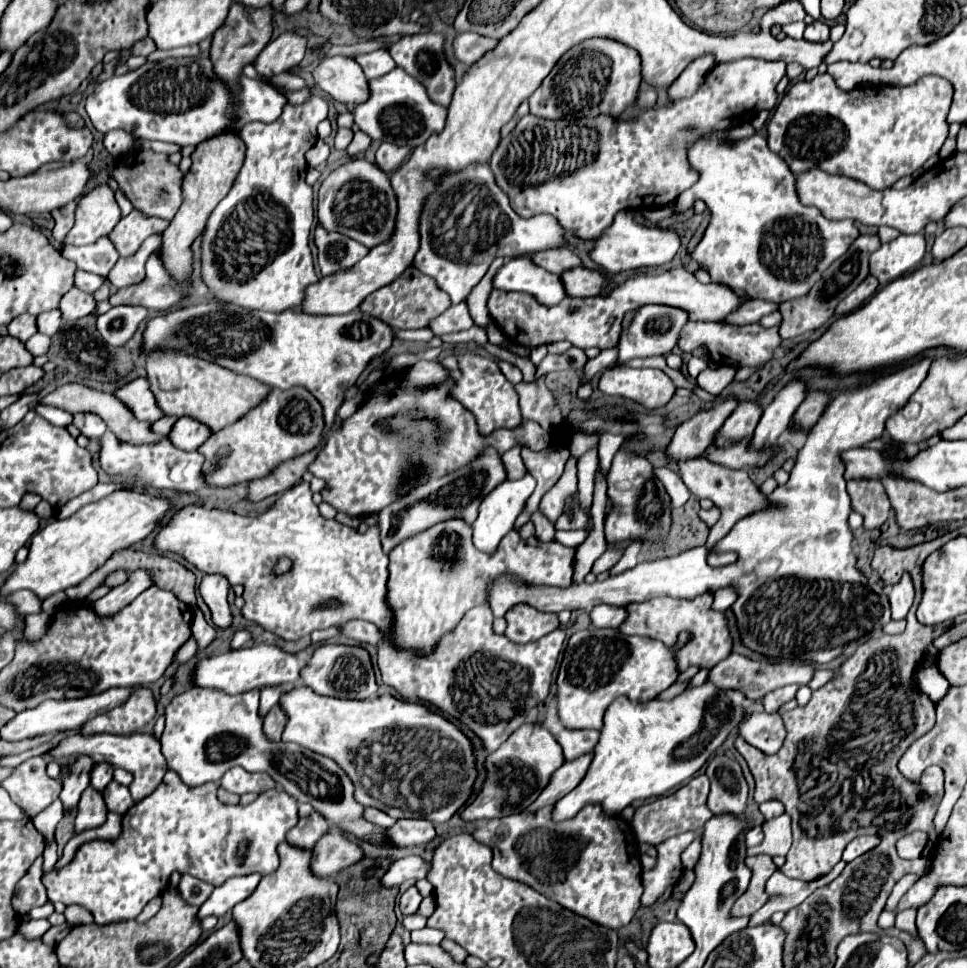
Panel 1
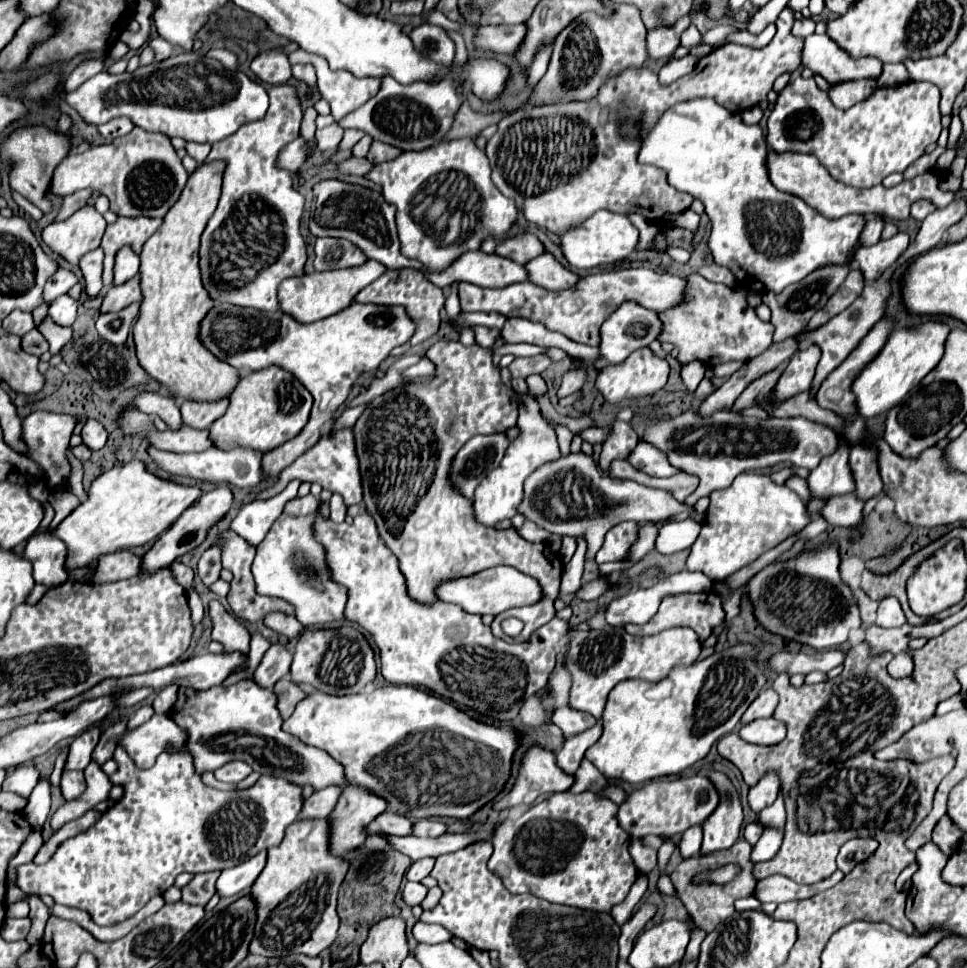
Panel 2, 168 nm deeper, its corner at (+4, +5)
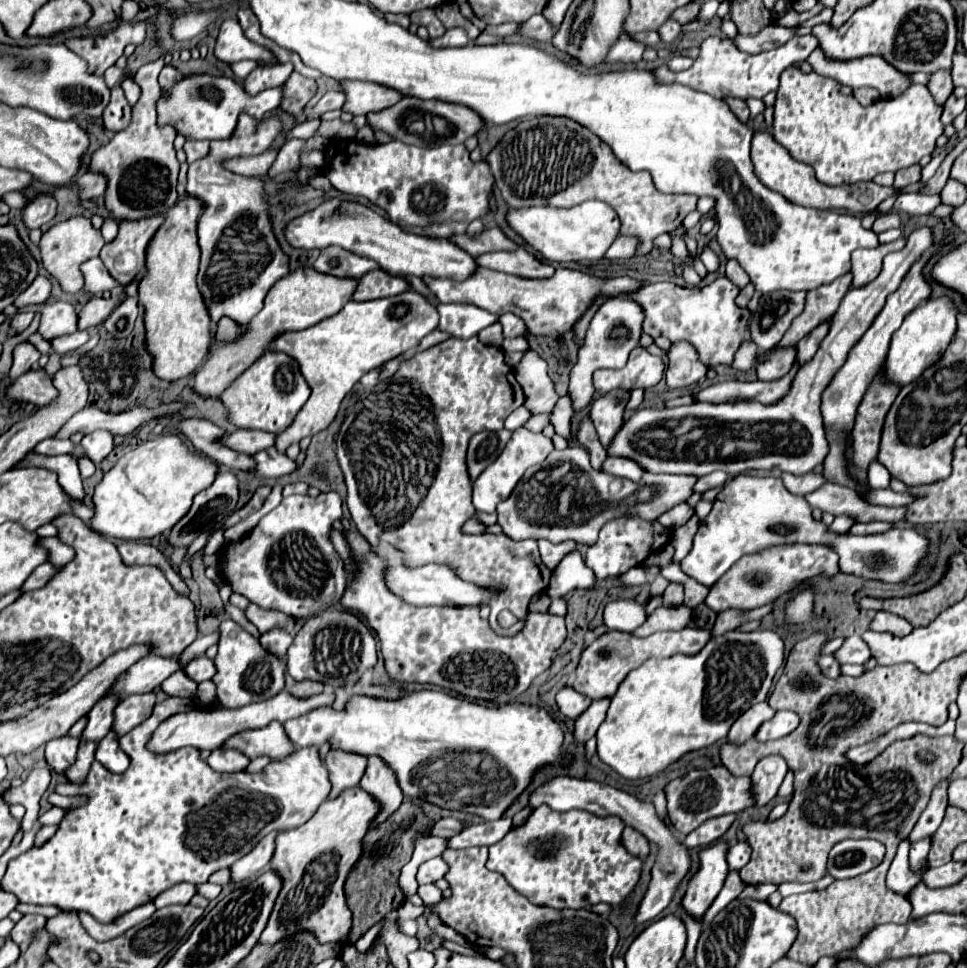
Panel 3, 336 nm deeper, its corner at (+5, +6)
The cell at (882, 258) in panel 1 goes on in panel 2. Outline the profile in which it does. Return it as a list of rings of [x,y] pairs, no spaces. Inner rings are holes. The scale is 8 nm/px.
[[[899,231],[895,237],[887,241],[879,241],[871,247],[861,247],[853,259],[861,269],[865,283],[875,281],[883,273],[883,269],[893,265],[893,261],[907,249],[907,245],[909,245],[909,235]]]

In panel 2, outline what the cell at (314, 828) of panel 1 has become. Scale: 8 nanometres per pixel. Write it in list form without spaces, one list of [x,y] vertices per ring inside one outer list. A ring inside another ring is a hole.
[[[329,785],[325,789],[319,789],[315,791],[307,801],[305,801],[305,807],[303,807],[303,813],[299,815],[299,819],[307,819],[307,817],[327,817],[335,805],[337,805],[337,799],[339,795],[343,793],[343,787],[339,785]]]

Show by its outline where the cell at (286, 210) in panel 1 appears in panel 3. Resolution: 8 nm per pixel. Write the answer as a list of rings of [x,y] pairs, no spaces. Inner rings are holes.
[[[242,114],[230,140],[210,142],[210,154],[190,164],[188,192],[206,202],[206,210],[198,222],[198,244],[202,250],[198,288],[212,322],[230,316],[238,324],[248,324],[248,320],[262,310],[268,288],[272,288],[282,276],[290,274],[290,258],[282,252],[272,228],[270,198],[264,190],[264,180],[258,176],[240,176],[224,168],[224,162],[230,158],[258,156],[268,150],[282,134],[282,128],[284,124],[278,114],[262,120]]]

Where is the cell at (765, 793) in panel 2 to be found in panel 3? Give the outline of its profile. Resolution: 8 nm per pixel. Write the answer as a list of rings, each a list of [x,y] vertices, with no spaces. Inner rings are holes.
[[[766,756],[758,762],[752,774],[754,806],[764,806],[776,796],[786,772],[788,772],[788,764],[780,756]]]

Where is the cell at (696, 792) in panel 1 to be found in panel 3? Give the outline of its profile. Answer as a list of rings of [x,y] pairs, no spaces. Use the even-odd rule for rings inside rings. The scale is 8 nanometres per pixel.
[[[724,766],[690,770],[686,776],[674,778],[672,782],[668,782],[664,786],[664,792],[668,800],[668,818],[672,826],[682,834],[692,832],[708,818],[730,814],[730,812],[740,812],[752,806],[750,778],[736,778]]]

